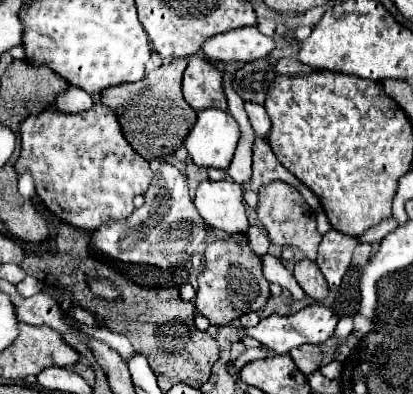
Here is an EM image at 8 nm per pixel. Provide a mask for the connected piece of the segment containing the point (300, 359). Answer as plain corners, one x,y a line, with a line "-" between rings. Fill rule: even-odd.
301,345
301,347
295,347
291,349
291,359
295,361
295,365
299,367
299,371
309,377
313,371
317,371
321,367
321,359
323,359
323,353
317,345

